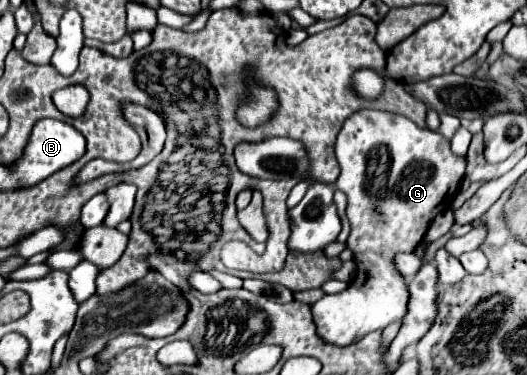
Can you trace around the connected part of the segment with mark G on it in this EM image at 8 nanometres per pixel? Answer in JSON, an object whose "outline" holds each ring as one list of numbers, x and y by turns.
{"outline":[[361,111,349,117,335,143,335,155,341,167,341,175,335,181,335,187,347,195,347,219,351,223,351,233,347,239,347,249,353,251,357,275,349,289,321,297,311,305,313,319,317,325,317,333,321,339,335,345,349,345,359,341,363,335,385,329,393,321,403,321,409,305,409,285,407,279,395,267,395,255,399,253,415,253,415,247,421,243,429,223,437,215,437,207,447,199,447,207,455,193,459,191,459,183,465,177,465,159,457,157,449,149,449,141,439,133,417,127,407,117,399,117,385,111]]}

